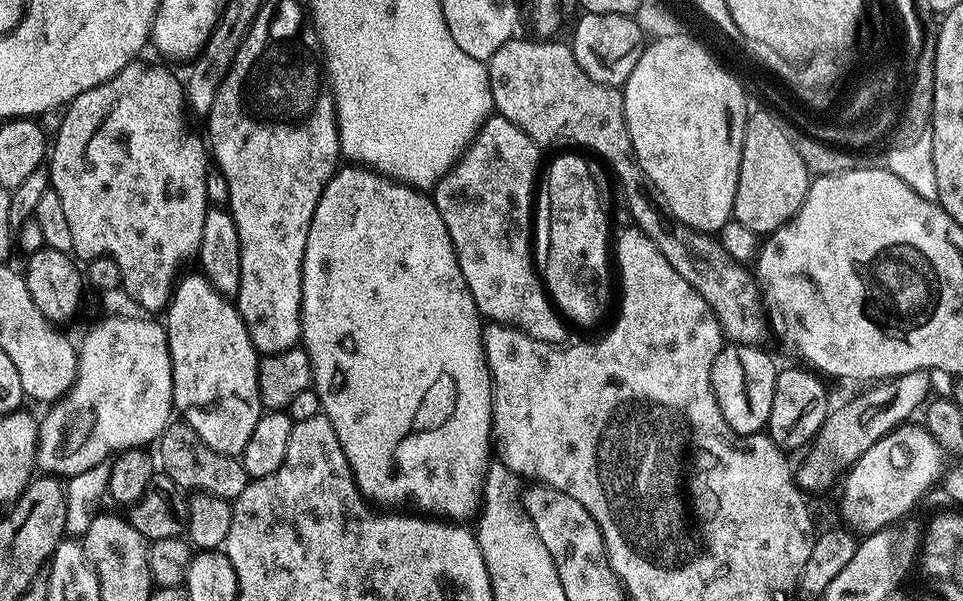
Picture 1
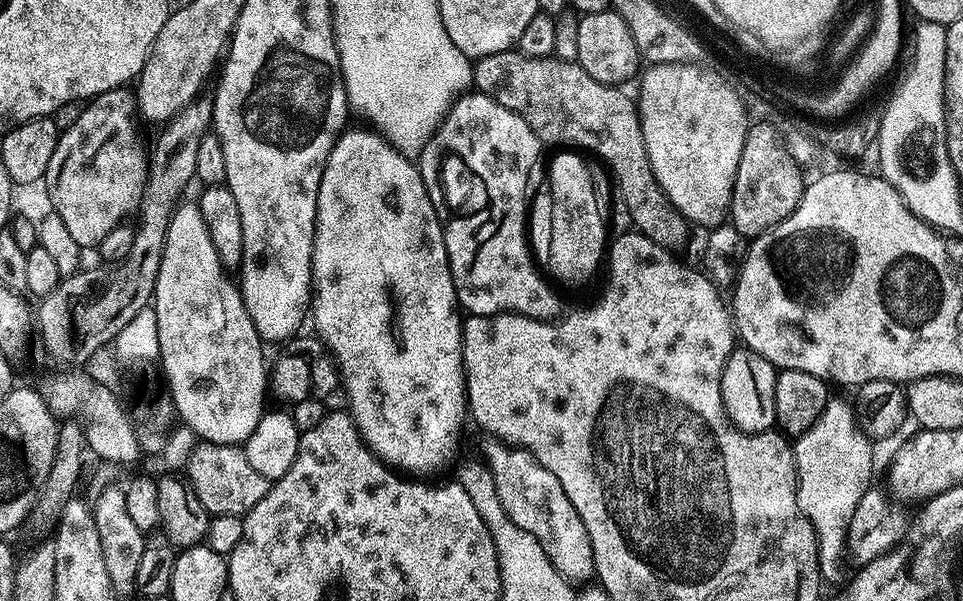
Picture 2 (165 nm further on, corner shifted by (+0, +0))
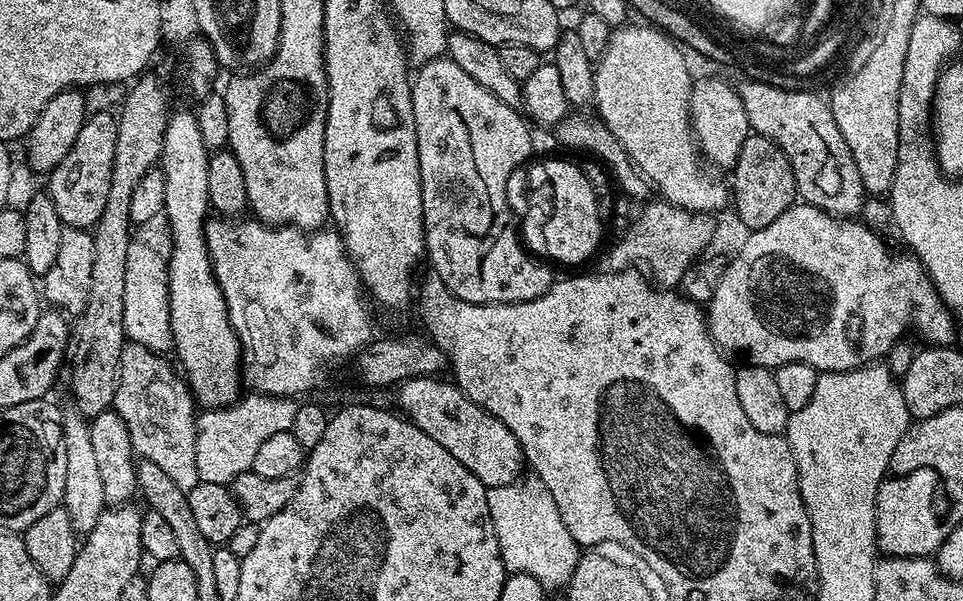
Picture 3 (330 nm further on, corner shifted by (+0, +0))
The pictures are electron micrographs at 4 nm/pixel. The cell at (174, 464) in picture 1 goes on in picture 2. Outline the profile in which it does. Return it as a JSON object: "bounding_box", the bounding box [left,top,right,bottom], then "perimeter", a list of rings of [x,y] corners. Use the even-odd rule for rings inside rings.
{"bounding_box":[186,443,270,517],"perimeter":[[[203,443],[192,452],[186,462],[187,483],[194,490],[198,502],[208,511],[209,517],[245,517],[266,498],[270,481],[262,478],[250,461],[246,459],[243,447],[234,444]]]}

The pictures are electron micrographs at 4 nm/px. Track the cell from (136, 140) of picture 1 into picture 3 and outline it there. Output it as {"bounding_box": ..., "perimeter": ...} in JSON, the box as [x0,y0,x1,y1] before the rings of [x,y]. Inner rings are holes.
{"bounding_box":[46,112,117,229],"perimeter":[[[93,112],[87,117],[78,130],[78,138],[74,146],[70,146],[70,154],[58,162],[58,166],[47,177],[46,191],[52,197],[54,210],[58,210],[58,218],[70,228],[91,229],[98,222],[102,210],[106,206],[106,198],[110,194],[110,178],[112,177],[112,163],[114,162],[114,146],[116,145],[117,117],[112,112]]]}

